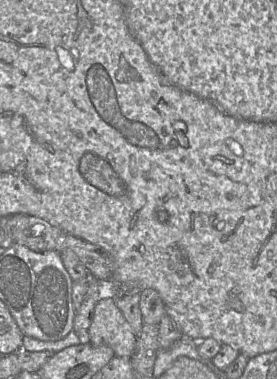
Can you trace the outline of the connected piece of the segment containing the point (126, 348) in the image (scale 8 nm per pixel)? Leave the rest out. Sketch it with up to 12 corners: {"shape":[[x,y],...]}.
{"shape":[[114,298],[98,301],[87,331],[95,347],[132,357],[137,336]]}

